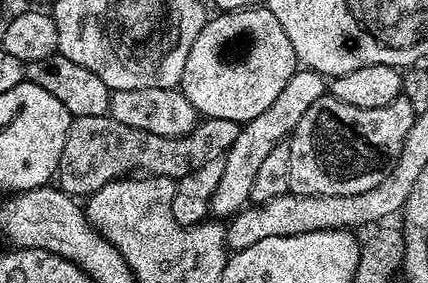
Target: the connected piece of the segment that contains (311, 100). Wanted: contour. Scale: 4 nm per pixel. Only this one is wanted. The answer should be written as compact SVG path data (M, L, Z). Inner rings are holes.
M298 68L287 80L283 92L275 96L275 104L271 108L263 108L259 116L255 116L250 122L244 123L239 132L239 140L231 144L231 148L223 155L223 176L219 180L219 188L215 188L213 197L209 199L208 209L213 209L212 217L217 220L232 219L234 214L240 214L246 209L247 203L252 196L252 189L255 183L255 176L262 167L263 160L270 155L280 141L288 139L293 129L303 120L303 112L315 104L315 100L326 97L327 79L325 75L308 68Z

